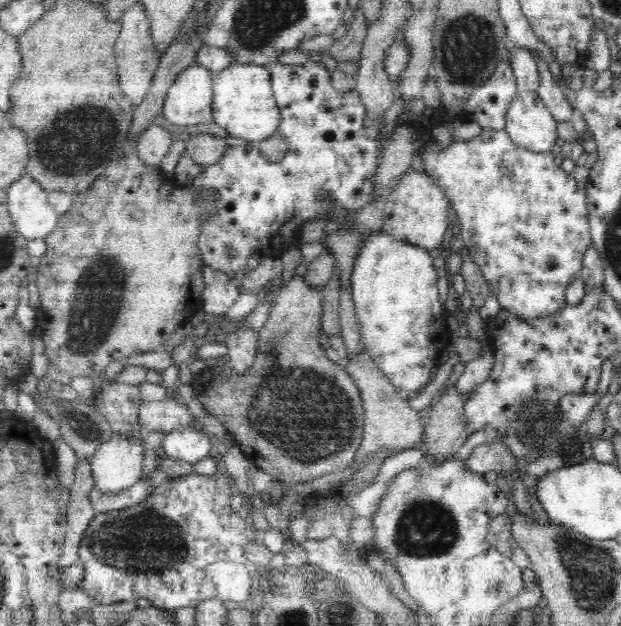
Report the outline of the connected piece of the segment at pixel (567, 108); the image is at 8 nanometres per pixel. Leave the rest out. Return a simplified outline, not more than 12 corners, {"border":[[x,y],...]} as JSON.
{"border":[[531,51],[539,73],[535,93],[557,122],[574,109],[550,72],[548,62]]}

